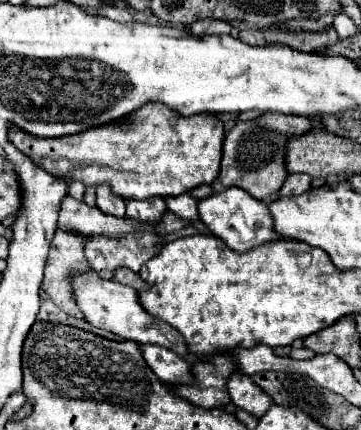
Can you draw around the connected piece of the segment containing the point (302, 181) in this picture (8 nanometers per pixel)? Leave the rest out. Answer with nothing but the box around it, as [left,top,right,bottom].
[275,173,311,197]

